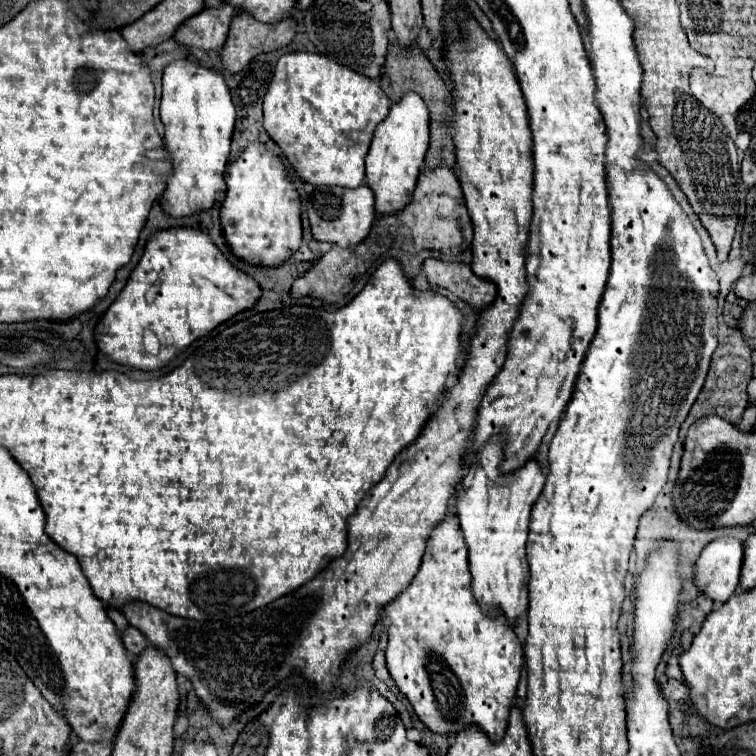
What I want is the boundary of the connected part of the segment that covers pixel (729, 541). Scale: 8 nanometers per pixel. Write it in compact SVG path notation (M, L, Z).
M722 536L712 540L696 562L696 586L716 602L726 602L740 584L744 544L738 538Z

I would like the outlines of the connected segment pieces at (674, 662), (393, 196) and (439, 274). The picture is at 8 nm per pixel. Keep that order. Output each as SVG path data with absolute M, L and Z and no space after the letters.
M672 654L668 664L666 664L666 676L668 678L676 678L676 680L684 680L682 676L682 670L680 670L680 664L678 664L678 654Z
M406 92L404 100L394 102L388 116L376 126L366 156L366 184L374 192L378 214L398 212L412 200L416 178L428 150L428 122L428 108L424 108L420 96Z
M428 258L422 270L430 284L448 288L476 310L484 310L496 298L496 286L490 280L476 276L468 264Z

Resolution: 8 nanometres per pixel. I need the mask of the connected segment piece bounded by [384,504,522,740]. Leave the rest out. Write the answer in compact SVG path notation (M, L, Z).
M454 504L448 506L442 522L432 528L418 574L400 596L384 606L384 614L390 618L386 648L388 670L400 692L412 702L420 720L432 732L440 734L454 734L470 724L476 724L478 728L484 728L492 740L500 740L508 726L510 708L516 702L516 686L522 668L522 644L508 618L500 614L486 614L472 594L468 554Z

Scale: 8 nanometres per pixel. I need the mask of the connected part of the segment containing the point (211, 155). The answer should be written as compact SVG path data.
M174 60L162 76L160 118L164 124L164 152L172 156L174 164L174 174L162 194L164 210L180 218L212 208L216 192L226 190L224 172L236 124L236 108L224 76L192 60Z

